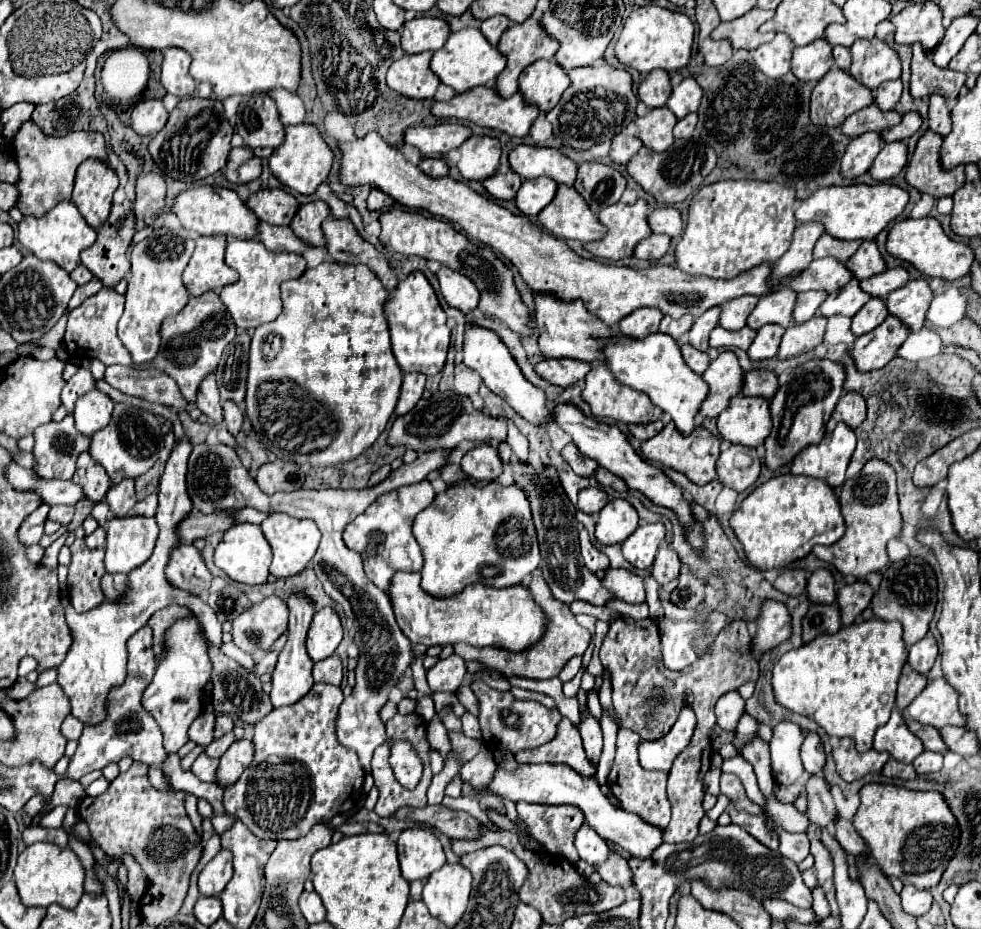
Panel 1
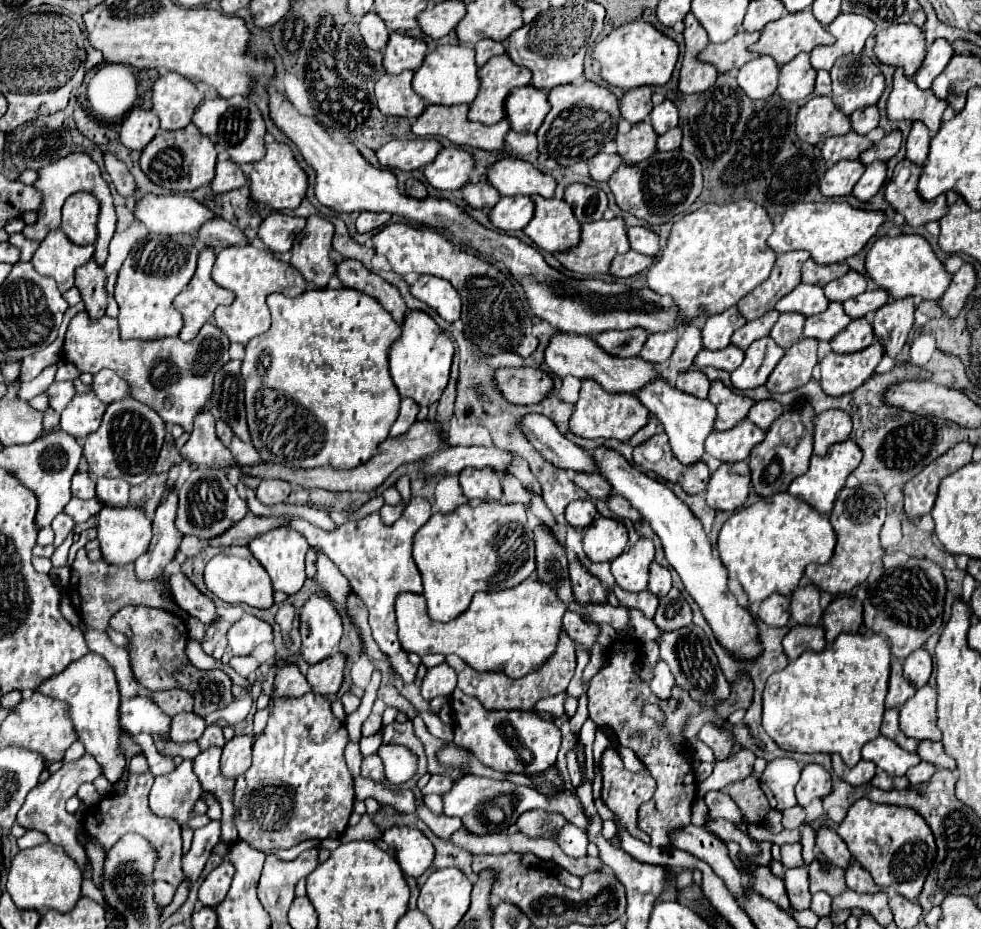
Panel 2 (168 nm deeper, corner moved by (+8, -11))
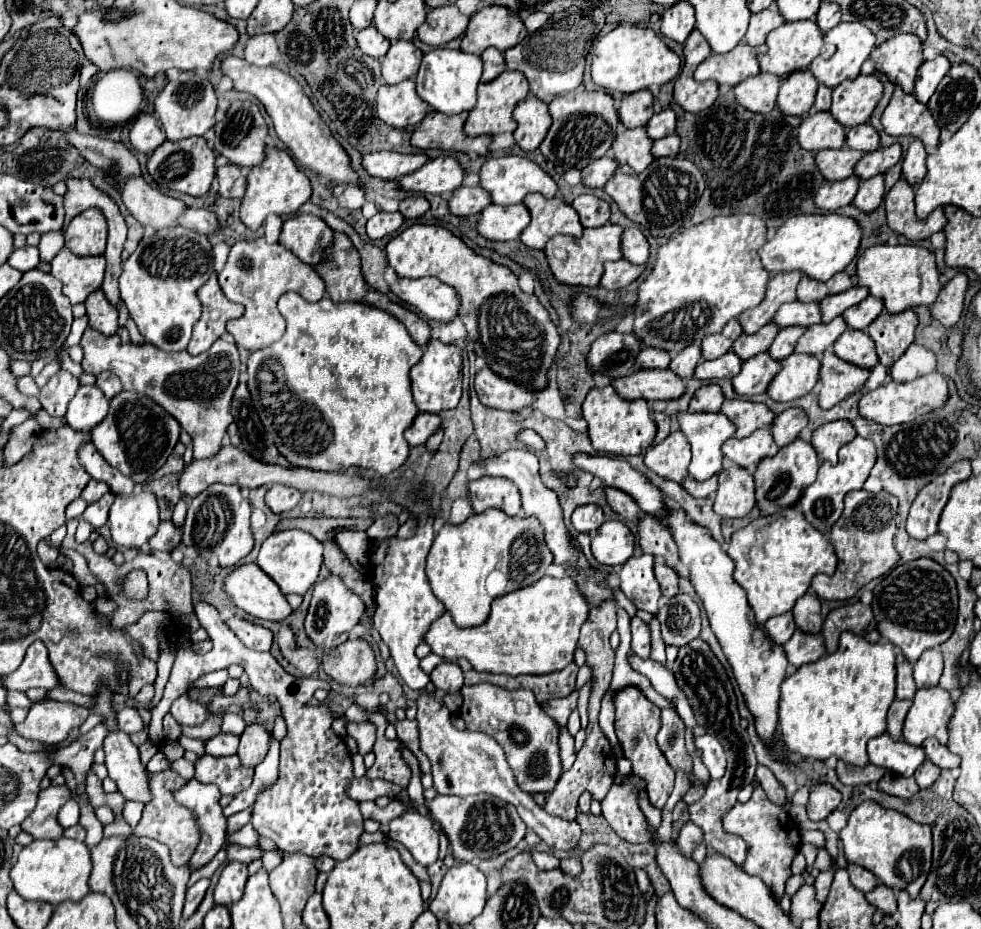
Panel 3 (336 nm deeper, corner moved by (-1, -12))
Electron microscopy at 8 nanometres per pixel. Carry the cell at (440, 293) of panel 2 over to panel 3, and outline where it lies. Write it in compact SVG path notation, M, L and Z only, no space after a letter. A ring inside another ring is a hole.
M420 277L412 281L402 279L400 283L394 283L390 287L404 303L414 305L428 319L448 323L458 317L458 293L454 291L454 287L434 277Z

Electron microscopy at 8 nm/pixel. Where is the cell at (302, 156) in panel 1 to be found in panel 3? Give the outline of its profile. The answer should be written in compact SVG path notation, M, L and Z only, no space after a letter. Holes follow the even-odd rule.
M268 147L266 149L266 161L258 167L252 167L248 173L248 189L246 189L246 195L242 199L240 219L248 229L256 231L270 213L276 213L282 217L296 215L296 211L308 201L310 193L312 193L310 181L296 167L290 153L282 151L278 147Z

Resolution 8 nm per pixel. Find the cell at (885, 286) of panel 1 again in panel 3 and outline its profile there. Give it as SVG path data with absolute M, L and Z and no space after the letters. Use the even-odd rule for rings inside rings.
M870 295L864 301L860 301L858 305L850 307L846 313L842 313L842 317L848 323L848 327L852 327L852 329L866 329L882 311L884 311L882 299Z

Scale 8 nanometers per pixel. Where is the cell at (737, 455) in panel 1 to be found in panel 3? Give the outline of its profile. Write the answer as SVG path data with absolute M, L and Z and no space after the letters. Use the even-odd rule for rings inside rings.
M730 467L720 471L720 485L714 499L714 511L720 517L744 517L756 505L754 477L744 467Z

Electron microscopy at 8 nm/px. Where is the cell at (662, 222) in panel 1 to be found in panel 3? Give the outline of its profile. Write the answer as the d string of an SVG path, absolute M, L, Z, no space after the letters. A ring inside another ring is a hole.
M638 227L624 231L622 235L622 253L624 259L632 263L646 263L650 257L650 243Z

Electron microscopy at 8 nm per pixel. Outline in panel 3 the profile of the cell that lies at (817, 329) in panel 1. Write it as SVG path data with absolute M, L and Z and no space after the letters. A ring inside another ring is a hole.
M792 353L782 361L780 373L768 387L774 401L792 401L810 393L818 381L820 361L814 355Z

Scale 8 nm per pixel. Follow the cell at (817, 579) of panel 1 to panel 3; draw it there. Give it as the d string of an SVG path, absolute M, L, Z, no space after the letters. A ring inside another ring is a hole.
M814 593L802 595L796 601L792 613L794 613L794 621L796 621L800 631L804 631L804 633L820 633L824 617L820 613L820 599L818 599L818 595L814 595Z

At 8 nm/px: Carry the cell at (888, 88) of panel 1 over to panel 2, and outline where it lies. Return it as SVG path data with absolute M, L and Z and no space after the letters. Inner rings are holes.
M877 106L865 108L865 110L857 110L857 114L851 114L851 130L865 136L869 134L873 128L877 128L879 124L879 110Z

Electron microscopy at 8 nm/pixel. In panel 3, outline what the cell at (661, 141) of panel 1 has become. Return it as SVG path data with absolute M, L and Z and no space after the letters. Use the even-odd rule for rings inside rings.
M646 127L628 129L614 139L614 157L620 165L630 165L636 173L644 171L652 161L654 141L646 135Z

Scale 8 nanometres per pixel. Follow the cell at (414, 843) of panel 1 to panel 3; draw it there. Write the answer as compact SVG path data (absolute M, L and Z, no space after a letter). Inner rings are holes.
M406 811L390 821L388 835L400 841L422 867L430 867L438 861L438 833L428 817Z

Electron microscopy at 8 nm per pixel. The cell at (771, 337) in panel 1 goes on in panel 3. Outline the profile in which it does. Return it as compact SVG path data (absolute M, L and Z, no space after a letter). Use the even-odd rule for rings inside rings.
M770 353L754 355L754 359L746 359L742 363L742 371L732 379L734 391L738 395L758 395L768 389L776 373L782 369L782 361L770 359Z

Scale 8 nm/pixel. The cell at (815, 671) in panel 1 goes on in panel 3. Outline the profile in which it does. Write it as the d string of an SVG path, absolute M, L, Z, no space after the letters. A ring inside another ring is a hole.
M846 631L846 633L840 635L840 647L838 647L836 653L826 653L826 655L820 657L818 661L808 663L808 665L802 665L802 667L798 667L798 671L796 671L794 675L786 677L784 683L782 683L782 687L780 687L778 725L780 725L780 731L782 731L782 741L784 741L784 745L788 747L788 751L798 753L798 755L808 757L808 759L820 759L820 761L828 759L830 755L838 755L838 759L842 759L842 761L846 761L846 763L850 763L850 765L864 767L864 765L868 763L866 743L868 743L870 739L874 739L874 737L886 733L886 711L888 711L888 707L892 705L892 701L896 699L896 695L894 695L894 691L896 691L896 669L894 669L894 659L896 659L896 655L894 655L894 645L892 645L892 643L888 643L888 641L870 643L870 641L866 641L864 637L854 635L852 631Z

